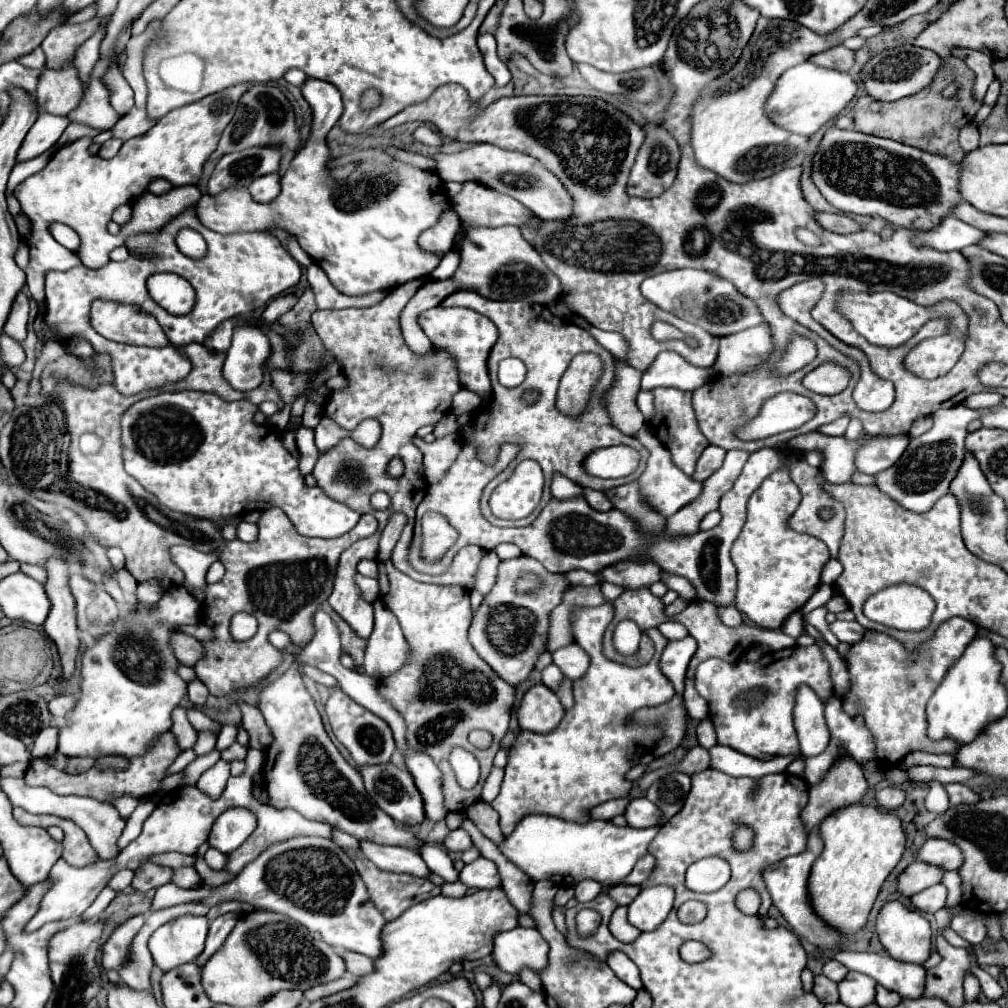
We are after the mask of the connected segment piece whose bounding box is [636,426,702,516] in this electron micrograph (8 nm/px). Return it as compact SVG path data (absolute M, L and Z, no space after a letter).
M646 426L636 434L636 438L650 450L650 458L648 458L646 470L644 470L644 474L640 476L642 494L644 494L644 498L646 498L646 502L648 502L650 506L654 506L654 508L656 508L660 514L664 514L664 516L672 516L672 514L678 512L682 506L690 504L694 498L698 498L698 496L702 494L702 482L698 482L698 480L686 476L684 472L680 472L680 470L672 464L668 450L648 432Z

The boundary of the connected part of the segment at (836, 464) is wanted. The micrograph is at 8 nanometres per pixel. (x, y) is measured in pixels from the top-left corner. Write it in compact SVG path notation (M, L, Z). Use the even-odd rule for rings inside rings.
M808 432L800 434L788 440L788 446L794 448L800 454L808 454L812 450L822 452L824 460L820 464L820 470L824 478L832 484L846 484L850 482L850 476L854 474L854 452L858 448L858 440L846 440L828 436L822 432Z

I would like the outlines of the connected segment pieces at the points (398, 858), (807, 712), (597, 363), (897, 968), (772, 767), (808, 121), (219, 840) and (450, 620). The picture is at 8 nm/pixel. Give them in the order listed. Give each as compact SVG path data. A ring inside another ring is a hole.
M360 842L366 858L370 858L378 868L392 872L406 872L418 878L428 878L430 870L422 860L420 852L406 850L402 846L384 846L374 842Z
M800 686L796 692L794 726L802 756L818 756L828 746L830 732L824 722L824 706L808 686Z
M578 354L562 376L558 388L558 410L564 414L580 414L588 396L602 374L602 360L594 354Z
M838 952L832 958L846 964L848 970L856 970L874 978L880 986L898 992L902 998L922 998L926 968L918 964L906 964L890 956L870 954L870 952Z
M714 746L710 748L710 766L732 774L732 776L750 776L754 780L774 774L774 772L784 772L790 762L794 762L798 756L776 756L772 760L758 760L750 758L746 754L736 752L734 748L728 746Z
M802 62L786 70L778 78L774 94L770 94L770 98L766 100L766 114L770 114L770 120L776 126L782 126L784 130L790 130L794 134L810 136L818 128L822 128L828 120L836 118L840 110L854 98L854 94L856 94L856 82L846 72Z
M226 810L216 818L208 836L208 844L228 854L236 850L254 828L256 818L248 810Z
M404 514L390 516L380 538L380 552L376 560L380 568L380 598L396 614L402 626L404 638L410 646L410 662L406 662L406 666L402 666L398 674L390 674L378 680L378 692L402 714L406 722L406 742L410 742L410 746L418 752L428 754L440 768L446 808L450 812L462 812L466 810L466 806L480 800L482 786L492 770L492 762L498 752L498 740L508 730L510 710L514 704L514 686L494 674L494 670L490 670L490 666L476 654L476 650L468 642L472 608L466 588L414 582L392 566L390 556L404 526ZM476 728L492 732L494 744L488 750L478 750L468 742L468 734ZM456 746L472 752L480 760L480 784L476 784L472 790L460 788L448 762L450 752Z

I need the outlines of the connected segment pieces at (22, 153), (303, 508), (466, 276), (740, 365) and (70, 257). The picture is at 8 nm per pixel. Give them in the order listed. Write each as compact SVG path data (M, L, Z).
M40 114L30 132L26 134L16 160L30 160L46 152L50 146L58 142L68 124L70 124L68 118L58 118L54 114Z
M182 390L162 392L138 400L122 414L122 460L126 472L136 478L148 492L152 492L166 508L184 512L196 518L222 520L226 516L246 514L250 510L266 510L278 506L292 520L302 536L334 538L346 534L358 522L360 514L348 506L328 498L320 488L306 488L298 472L298 458L294 458L282 444L280 432L272 426L258 426L252 418L258 406L248 400L226 402L216 394Z
M498 226L498 228L464 228L462 240L460 240L460 266L454 272L454 276L448 280L450 282L450 294L458 290L472 290L478 292L484 298L490 300L528 300L528 302L538 302L538 304L548 304L560 296L560 282L558 278L544 266L540 256L532 250L528 242L532 242L534 234L530 228L522 228L518 232L518 226Z
M756 326L720 338L720 352L714 370L722 376L746 372L758 366L772 352L770 332L766 326Z
M32 226L32 236L28 240L32 244L32 254L30 254L30 262L28 262L28 268L24 270L26 272L26 284L30 288L30 294L32 298L40 304L44 300L44 276L46 272L50 270L66 271L74 266L80 264L80 260L76 258L76 253L72 252L62 245L58 244L51 234L48 234L48 226Z

